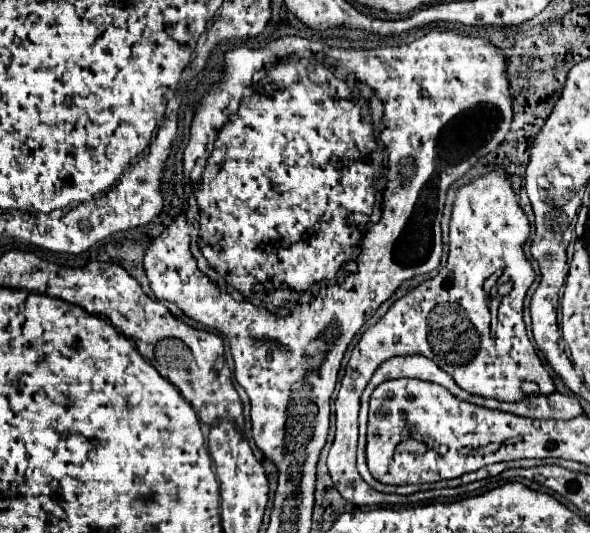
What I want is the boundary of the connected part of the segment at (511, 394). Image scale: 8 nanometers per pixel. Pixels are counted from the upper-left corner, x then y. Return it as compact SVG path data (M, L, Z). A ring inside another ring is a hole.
M501 167L491 169L487 175L477 177L469 185L463 185L457 189L457 197L455 197L453 213L451 213L451 223L449 223L449 259L447 259L447 265L433 279L425 281L423 285L419 285L417 289L413 289L411 293L407 293L399 301L395 301L393 307L385 313L385 317L379 323L375 323L373 327L369 327L351 351L351 359L347 363L345 377L341 379L341 389L339 389L337 399L335 399L337 431L335 431L335 441L333 441L333 445L329 449L329 457L327 457L327 467L331 473L333 485L343 495L343 499L347 499L353 505L417 505L417 503L427 501L427 493L385 495L385 493L373 491L373 487L369 487L357 471L355 457L357 457L359 397L361 397L363 389L367 387L369 379L373 377L375 369L383 361L397 357L397 355L425 355L425 357L433 359L443 371L447 371L455 379L455 383L459 383L459 387L463 387L465 391L481 395L481 397L501 399L501 401L523 399L527 395L523 391L523 387L529 387L529 385L535 387L535 393L549 395L555 391L555 383L553 383L551 375L547 373L547 369L541 365L541 359L539 359L535 347L531 345L527 331L525 331L525 323L523 323L523 299L527 295L527 289L535 281L535 271L533 271L533 267L531 267L531 263L523 251L527 237L529 237L529 219L523 213L513 189L511 189L511 181L509 181L505 169L501 169ZM497 269L503 269L503 277L505 277L505 281L513 283L513 289L503 299L503 303L499 307L497 331L495 331L495 337L491 337L491 329L489 329L491 313L487 307L483 283Z

